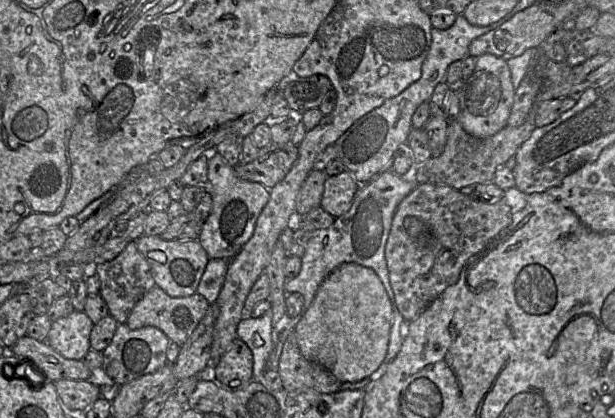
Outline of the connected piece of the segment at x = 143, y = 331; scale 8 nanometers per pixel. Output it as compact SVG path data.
M120 323L110 344L102 351L102 370L114 383L124 385L167 364L166 350L170 342L164 332L153 326L131 330L125 323Z

